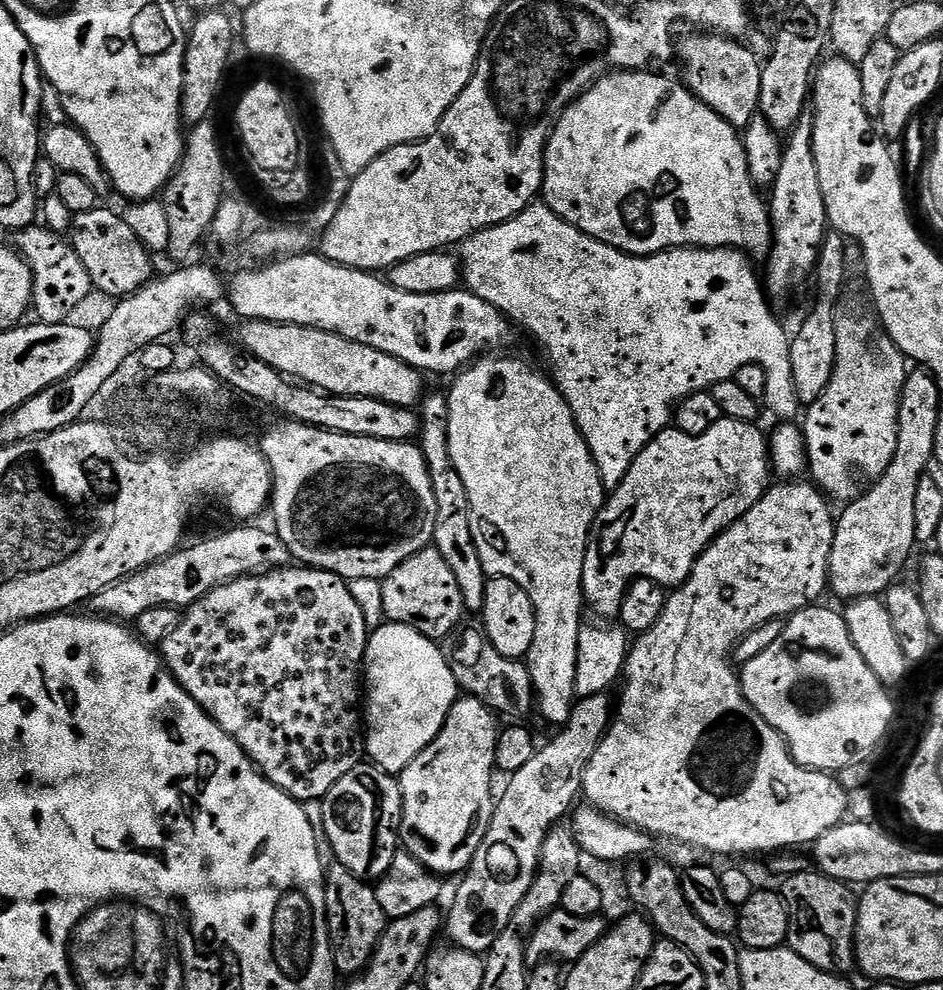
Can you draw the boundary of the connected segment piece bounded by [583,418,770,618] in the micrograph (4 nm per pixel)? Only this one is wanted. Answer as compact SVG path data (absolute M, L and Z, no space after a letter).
M722 418L718 422L714 422L714 426L710 426L710 430L706 430L706 434L686 434L681 428L669 426L660 432L651 442L645 446L642 451L636 455L634 462L630 466L630 470L617 488L611 489L610 495L604 501L604 507L600 509L596 515L596 522L592 526L592 535L588 538L588 549L586 550L586 558L584 559L584 599L589 605L596 604L596 612L600 616L619 617L620 607L624 601L624 596L628 592L628 585L633 580L653 580L655 584L660 585L665 590L675 590L688 581L688 576L694 570L696 559L698 559L708 545L720 535L721 532L727 530L735 522L741 520L758 501L760 501L764 493L770 487L770 440L767 435L756 429L755 423L746 420L730 420Z

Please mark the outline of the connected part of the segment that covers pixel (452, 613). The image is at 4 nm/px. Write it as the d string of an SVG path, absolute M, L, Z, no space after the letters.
M436 547L423 548L418 554L406 558L406 562L384 577L382 583L382 606L385 617L391 623L408 624L437 642L443 641L461 627L460 619L466 616L462 590L458 590L454 570L446 566L446 558L442 558Z

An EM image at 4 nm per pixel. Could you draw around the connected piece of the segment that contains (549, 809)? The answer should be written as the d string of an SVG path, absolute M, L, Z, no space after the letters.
M601 694L577 699L570 718L557 731L560 733L549 744L541 743L530 762L507 777L508 785L492 809L486 838L482 838L482 846L463 873L464 881L456 888L452 909L446 912L446 936L448 932L455 947L487 953L498 934L512 927L514 914L536 877L542 842L546 842L548 831L573 811L576 795L579 797L584 787L588 763L613 719L614 704L608 698Z

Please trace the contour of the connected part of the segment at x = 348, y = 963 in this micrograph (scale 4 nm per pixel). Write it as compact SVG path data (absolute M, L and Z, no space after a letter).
M335 862L329 863L324 877L324 893L326 894L326 910L328 911L328 930L332 938L334 960L348 974L356 974L367 965L375 952L384 929L390 921L382 910L376 897L375 887L367 880L359 880L346 866Z

